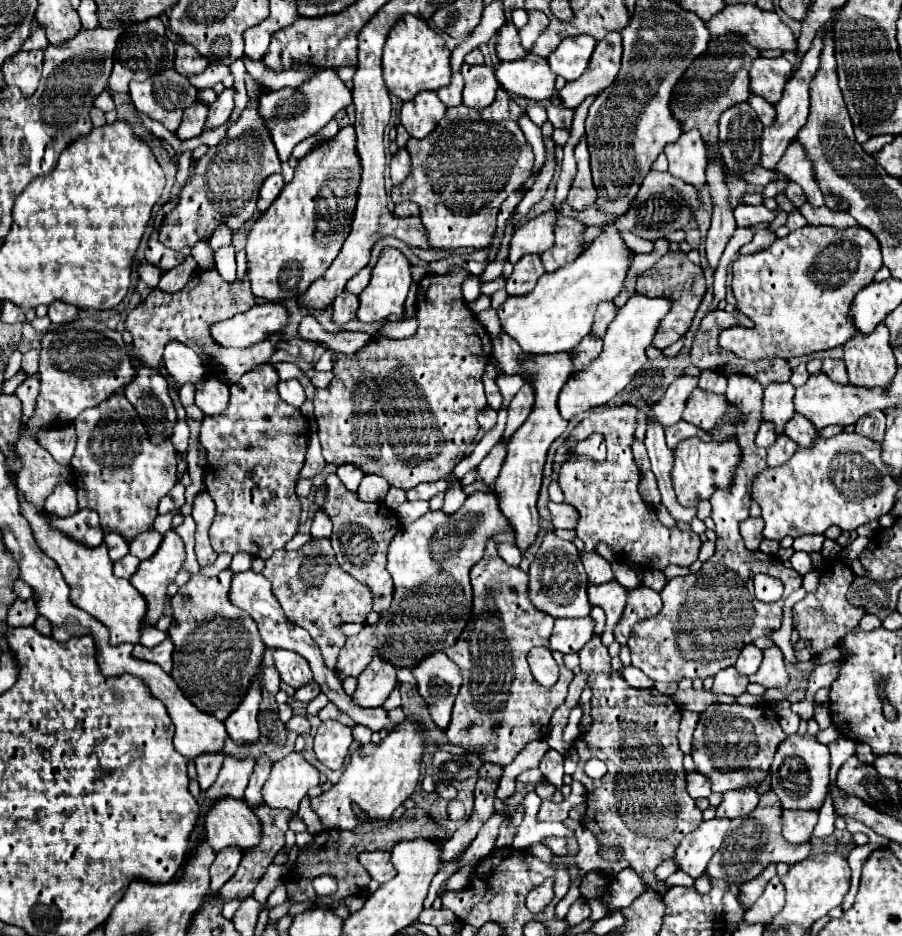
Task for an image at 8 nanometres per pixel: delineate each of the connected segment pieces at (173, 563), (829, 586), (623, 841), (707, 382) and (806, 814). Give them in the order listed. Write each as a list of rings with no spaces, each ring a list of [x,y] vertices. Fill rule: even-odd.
[[[174,530],[164,534],[164,540],[154,558],[140,562],[138,570],[130,578],[130,584],[146,600],[148,612],[142,624],[154,626],[156,620],[162,616],[164,602],[168,598],[166,588],[168,584],[174,582],[174,576],[180,572],[182,562],[184,562],[184,544]]]
[[[828,560],[826,566],[828,568],[824,570],[818,592],[806,594],[806,598],[794,606],[796,630],[802,640],[808,640],[812,644],[814,656],[820,656],[828,648],[834,648],[850,630],[854,630],[858,626],[858,622],[864,616],[862,608],[854,608],[846,600],[846,592],[854,580],[854,572],[846,566],[842,566],[840,560]]]
[[[594,636],[580,652],[580,668],[590,674],[588,684],[592,686],[592,716],[594,724],[590,732],[584,732],[576,740],[576,750],[580,754],[578,770],[574,772],[574,780],[580,780],[586,786],[588,792],[588,804],[586,814],[582,818],[582,826],[588,828],[596,840],[598,848],[618,848],[622,850],[622,856],[630,862],[630,866],[640,872],[644,880],[648,880],[654,890],[666,892],[666,886],[660,882],[654,882],[654,868],[674,858],[674,850],[678,848],[678,842],[690,832],[694,832],[702,824],[702,812],[696,808],[696,802],[686,792],[686,774],[682,768],[682,750],[678,748],[678,726],[680,726],[680,708],[678,704],[658,690],[638,690],[626,684],[626,680],[610,668],[610,656],[606,646],[602,644],[600,636]],[[590,758],[598,758],[606,762],[608,772],[600,780],[588,780],[584,774],[584,764]]]
[[[704,370],[700,374],[698,388],[708,390],[708,392],[714,392],[714,394],[724,394],[726,392],[726,378],[722,374],[714,374],[710,370]]]
[[[784,810],[782,812],[782,836],[790,844],[808,842],[818,822],[818,812],[812,810]]]

